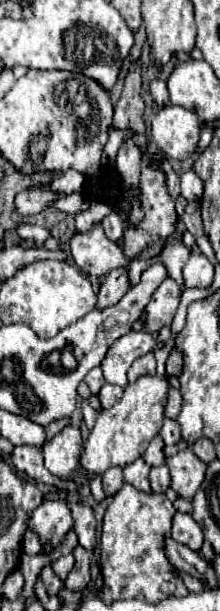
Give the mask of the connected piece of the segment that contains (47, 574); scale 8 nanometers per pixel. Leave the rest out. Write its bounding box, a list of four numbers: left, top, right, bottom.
[40,565,62,595]

